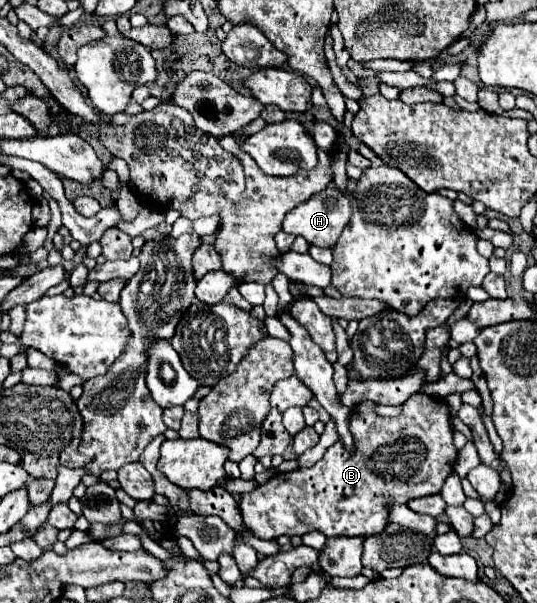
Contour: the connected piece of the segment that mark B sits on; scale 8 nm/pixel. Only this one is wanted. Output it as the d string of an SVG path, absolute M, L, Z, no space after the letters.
M413 394L403 402L403 410L395 418L377 414L375 402L361 402L353 408L349 430L355 450L349 454L345 444L337 440L325 456L311 468L297 468L287 474L275 474L269 482L257 486L249 494L239 494L237 504L243 514L243 522L255 532L257 538L275 540L279 536L303 536L311 530L323 532L327 538L339 536L375 536L381 534L389 522L393 504L407 504L409 500L437 494L445 478L453 472L457 460L457 448L453 444L451 410L443 398L429 394Z

